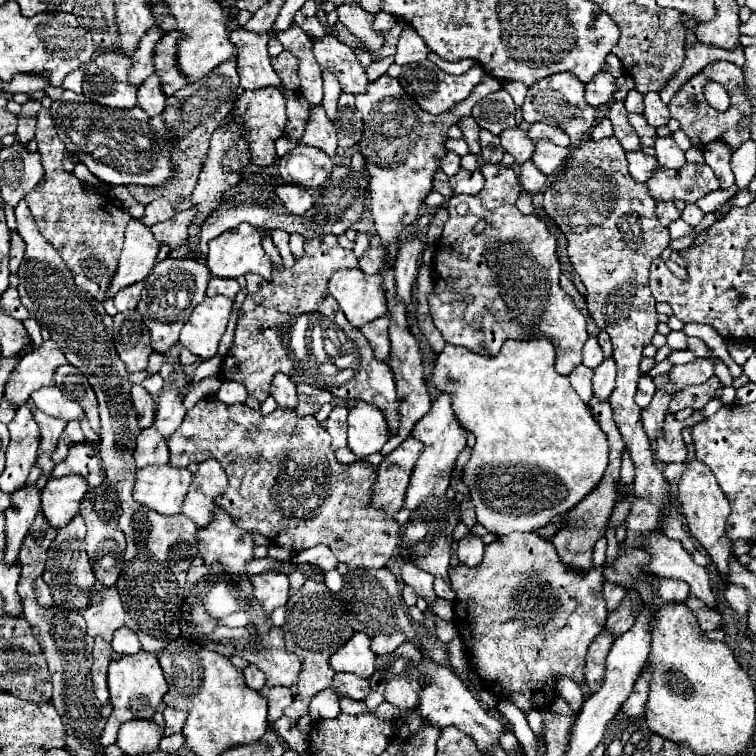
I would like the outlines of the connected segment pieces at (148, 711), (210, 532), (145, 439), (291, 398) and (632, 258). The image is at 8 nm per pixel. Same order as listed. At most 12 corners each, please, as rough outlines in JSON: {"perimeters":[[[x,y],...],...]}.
{"perimeters":[[[140,650],[108,666],[112,714],[120,724],[152,718],[168,684],[158,658]],[[220,508],[198,528],[198,554],[244,574],[254,558],[252,536]],[[154,426],[142,430],[134,460],[138,468],[168,464],[168,448]],[[282,372],[274,374],[270,394],[278,408],[296,408],[296,384]],[[614,136],[544,192],[588,312],[612,338],[608,402],[636,498],[670,502],[634,404],[670,242]]]}

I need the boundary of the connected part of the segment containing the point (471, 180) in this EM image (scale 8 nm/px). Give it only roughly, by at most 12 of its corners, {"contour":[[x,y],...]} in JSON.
{"contour":[[478,170],[450,178],[454,194],[478,194],[484,180]]}

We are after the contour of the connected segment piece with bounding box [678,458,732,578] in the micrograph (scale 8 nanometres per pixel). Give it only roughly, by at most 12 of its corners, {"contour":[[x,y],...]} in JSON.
{"contour":[[684,460],[678,502],[690,534],[726,578],[730,502],[712,470]]}

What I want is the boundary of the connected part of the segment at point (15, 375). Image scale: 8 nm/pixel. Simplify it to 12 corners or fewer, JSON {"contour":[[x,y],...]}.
{"contour":[[52,340],[24,354],[10,374],[6,400],[22,406],[34,390],[54,386],[68,364]]}

